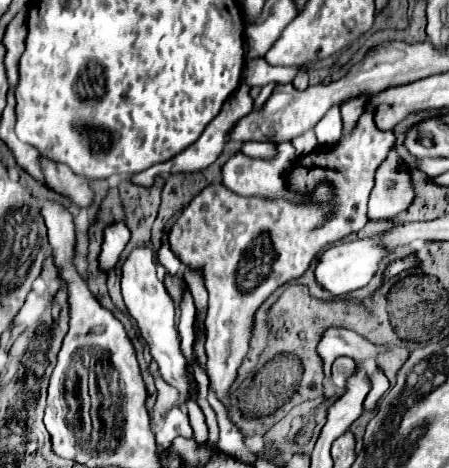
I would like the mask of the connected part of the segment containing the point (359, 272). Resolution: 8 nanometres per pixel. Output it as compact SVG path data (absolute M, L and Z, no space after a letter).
M379 236L363 238L363 240L355 240L355 242L343 242L343 244L331 246L317 260L315 280L317 280L319 286L323 286L323 290L331 292L335 298L345 298L347 294L351 294L351 292L363 288L365 284L369 284L369 280L373 278L373 274L379 268L379 262L385 256L387 256L387 250L381 248Z

